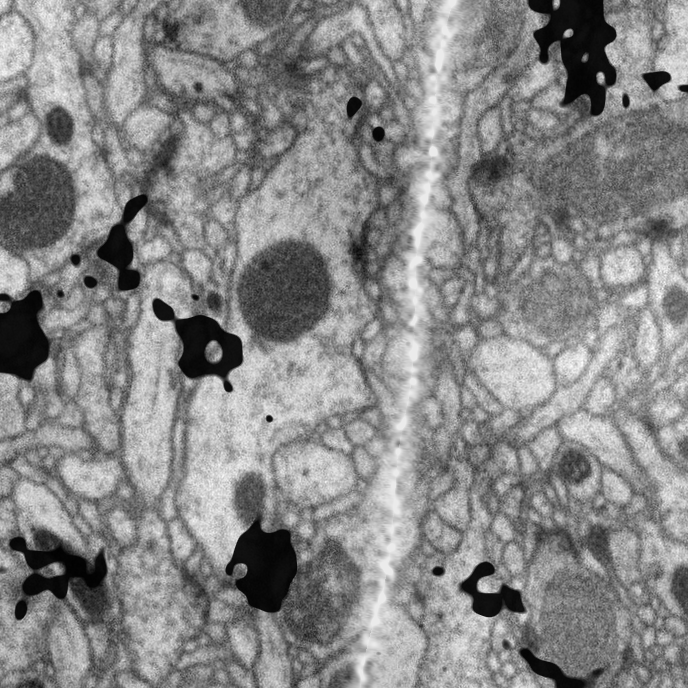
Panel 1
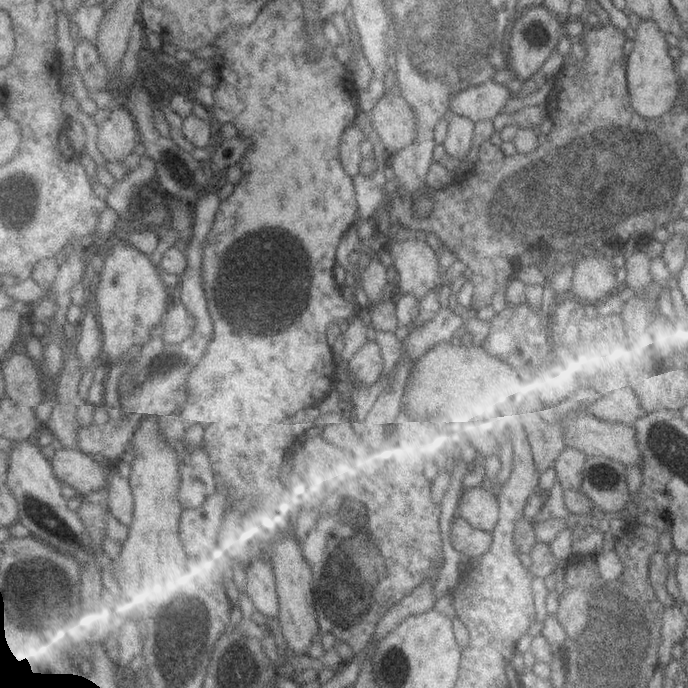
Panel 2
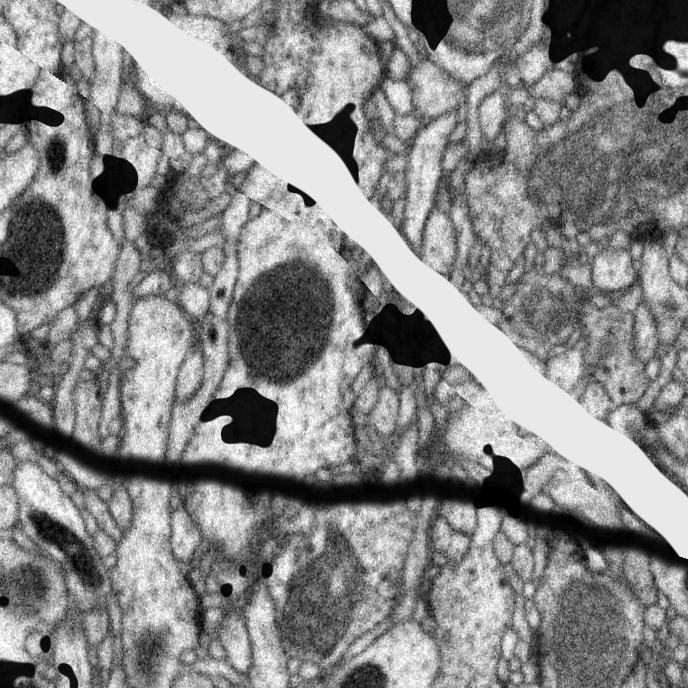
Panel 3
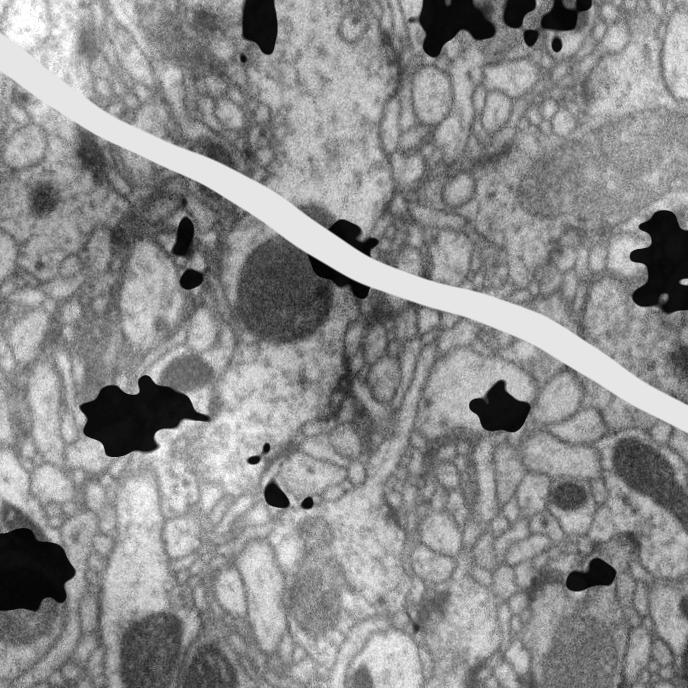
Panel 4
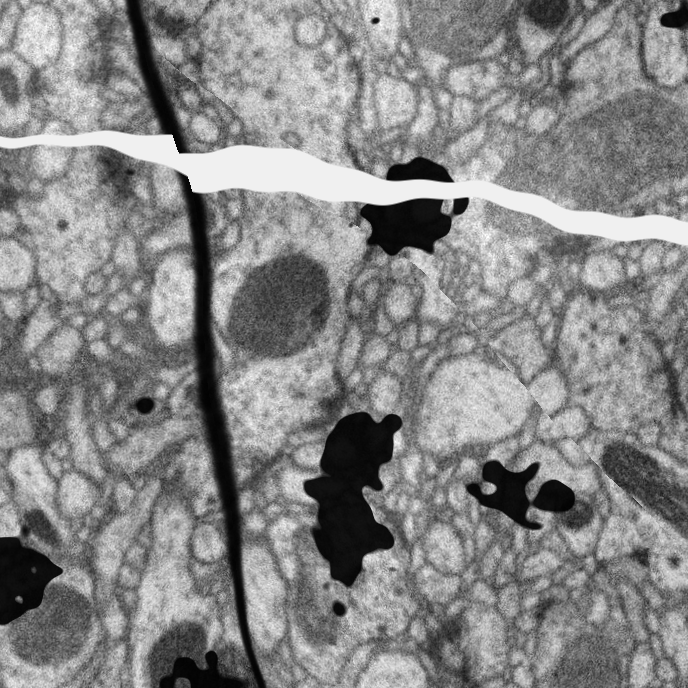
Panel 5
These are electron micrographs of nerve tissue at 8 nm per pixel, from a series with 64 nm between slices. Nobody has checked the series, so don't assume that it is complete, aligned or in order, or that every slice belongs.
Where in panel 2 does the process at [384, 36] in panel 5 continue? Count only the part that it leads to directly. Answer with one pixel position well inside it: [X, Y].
[370, 20]

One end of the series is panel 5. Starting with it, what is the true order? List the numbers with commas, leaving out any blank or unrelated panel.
5, 4, 2, 3, 1

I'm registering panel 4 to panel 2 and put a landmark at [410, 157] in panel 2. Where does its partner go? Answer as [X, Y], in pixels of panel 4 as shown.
[447, 132]

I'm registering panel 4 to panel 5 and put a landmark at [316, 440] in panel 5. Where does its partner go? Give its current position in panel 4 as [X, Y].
[320, 430]

